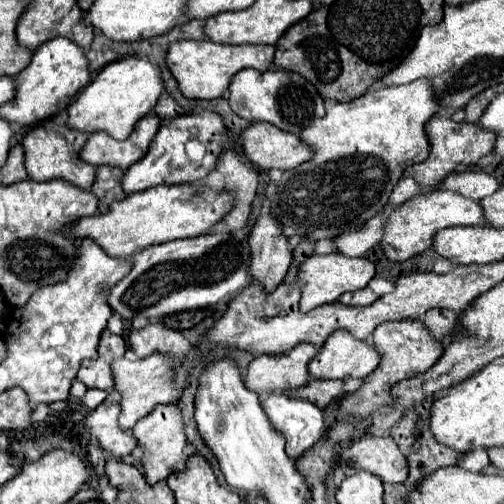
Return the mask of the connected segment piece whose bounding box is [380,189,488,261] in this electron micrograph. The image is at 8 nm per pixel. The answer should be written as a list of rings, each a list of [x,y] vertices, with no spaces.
[[[434,189],[430,193],[416,195],[414,199],[392,209],[388,213],[388,221],[384,225],[384,237],[380,243],[388,259],[404,261],[404,259],[410,259],[412,255],[418,255],[430,249],[430,245],[434,243],[434,235],[440,229],[456,227],[456,225],[488,225],[484,217],[484,209],[480,207],[480,201],[468,199],[456,191]]]

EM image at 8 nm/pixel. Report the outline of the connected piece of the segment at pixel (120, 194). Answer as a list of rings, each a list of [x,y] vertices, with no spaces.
[[[98,167],[92,193],[100,199],[100,211],[106,211],[114,201],[122,201],[128,197],[128,193],[122,189],[122,177],[124,171],[118,167]]]

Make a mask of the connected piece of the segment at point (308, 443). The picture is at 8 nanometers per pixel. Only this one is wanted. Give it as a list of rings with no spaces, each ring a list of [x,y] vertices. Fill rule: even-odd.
[[[272,393],[262,401],[262,409],[266,411],[272,427],[284,435],[286,455],[290,459],[312,449],[326,433],[324,413],[308,401],[288,397],[286,393]]]

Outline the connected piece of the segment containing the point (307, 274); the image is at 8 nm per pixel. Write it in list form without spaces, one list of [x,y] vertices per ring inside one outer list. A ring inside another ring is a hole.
[[[328,253],[328,255],[308,257],[300,265],[300,273],[298,273],[298,281],[300,281],[300,289],[302,289],[300,311],[312,311],[314,307],[334,303],[346,291],[364,289],[370,283],[370,279],[374,277],[374,273],[376,273],[374,263],[370,263],[364,257],[354,259],[354,257],[348,257],[348,255],[342,255],[342,253]]]

